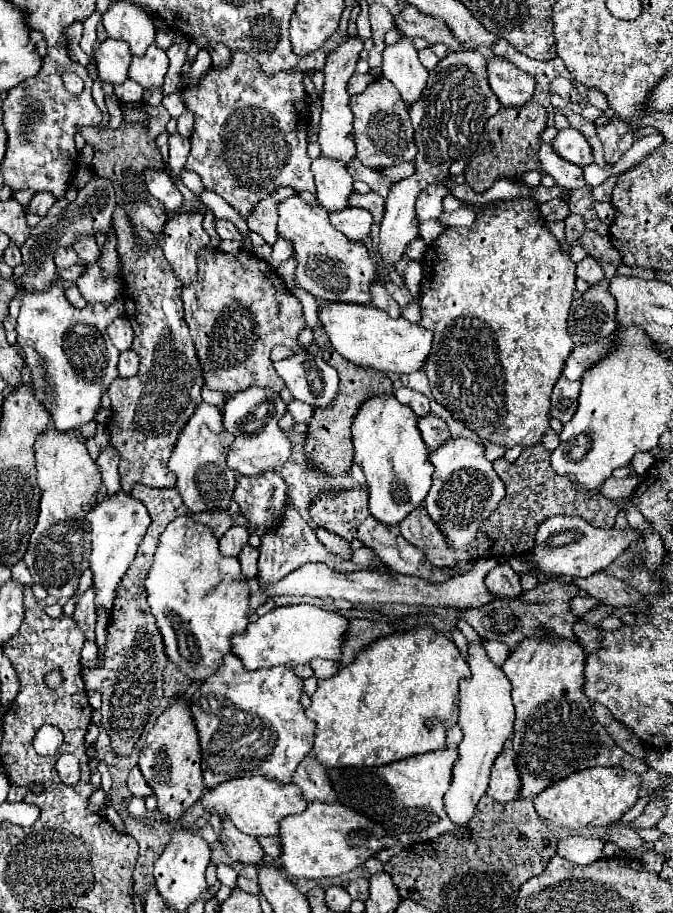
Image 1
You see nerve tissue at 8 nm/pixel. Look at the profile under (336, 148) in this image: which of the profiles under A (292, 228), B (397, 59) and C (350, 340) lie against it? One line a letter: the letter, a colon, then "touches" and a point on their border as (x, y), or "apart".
A: apart
B: apart
C: apart

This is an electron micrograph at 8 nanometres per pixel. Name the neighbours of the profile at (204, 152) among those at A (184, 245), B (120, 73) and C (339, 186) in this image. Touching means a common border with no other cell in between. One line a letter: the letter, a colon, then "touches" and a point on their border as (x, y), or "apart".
A: apart
B: apart
C: touches (313, 175)

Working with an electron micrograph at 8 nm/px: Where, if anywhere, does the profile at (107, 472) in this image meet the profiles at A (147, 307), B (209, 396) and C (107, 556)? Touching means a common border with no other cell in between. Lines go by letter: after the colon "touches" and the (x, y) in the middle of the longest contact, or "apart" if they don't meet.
A: touches (118, 464)
B: apart
C: touches (115, 494)

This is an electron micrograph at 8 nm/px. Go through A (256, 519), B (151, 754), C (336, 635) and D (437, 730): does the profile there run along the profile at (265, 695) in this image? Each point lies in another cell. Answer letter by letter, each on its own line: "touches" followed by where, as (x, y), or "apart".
A: apart
B: touches (198, 744)
C: touches (259, 668)
D: touches (314, 729)

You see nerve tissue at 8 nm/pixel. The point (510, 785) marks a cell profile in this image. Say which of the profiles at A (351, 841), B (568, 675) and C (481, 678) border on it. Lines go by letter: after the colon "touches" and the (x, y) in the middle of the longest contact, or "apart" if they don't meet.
A: apart
B: touches (517, 773)
C: touches (490, 771)

